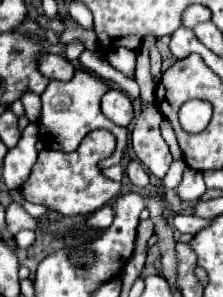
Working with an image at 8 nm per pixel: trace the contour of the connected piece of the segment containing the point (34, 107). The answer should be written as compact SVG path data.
M26 93L26 95L22 97L22 105L24 105L24 109L26 109L28 121L30 121L30 123L38 123L38 119L40 119L40 107L42 107L40 95Z

